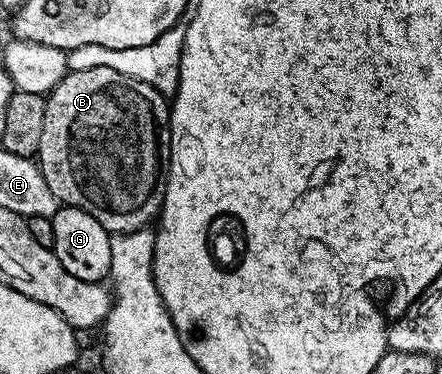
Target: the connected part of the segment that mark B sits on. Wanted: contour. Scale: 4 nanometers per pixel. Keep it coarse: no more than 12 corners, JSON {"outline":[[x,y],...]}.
{"outline":[[70,69],[35,155],[110,235],[161,209],[166,95]]}

